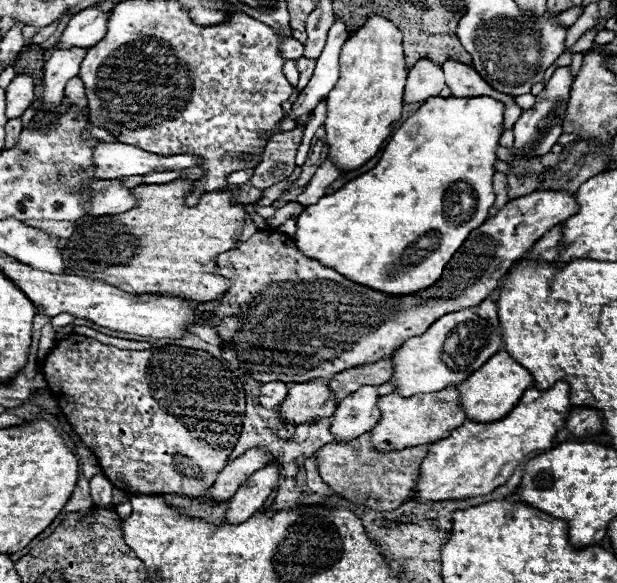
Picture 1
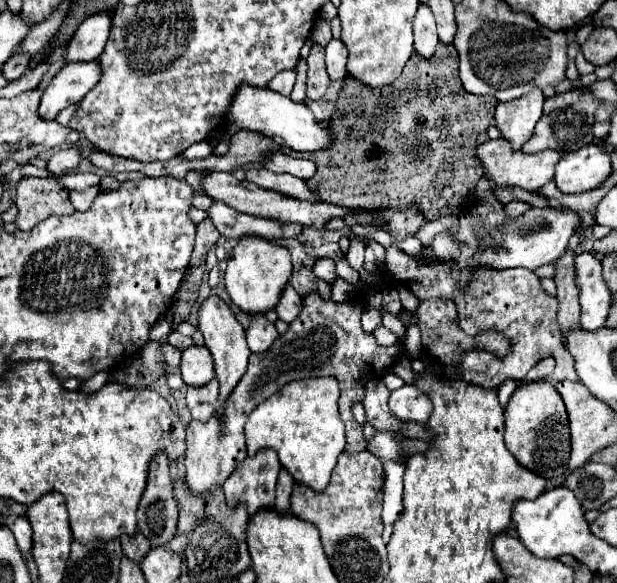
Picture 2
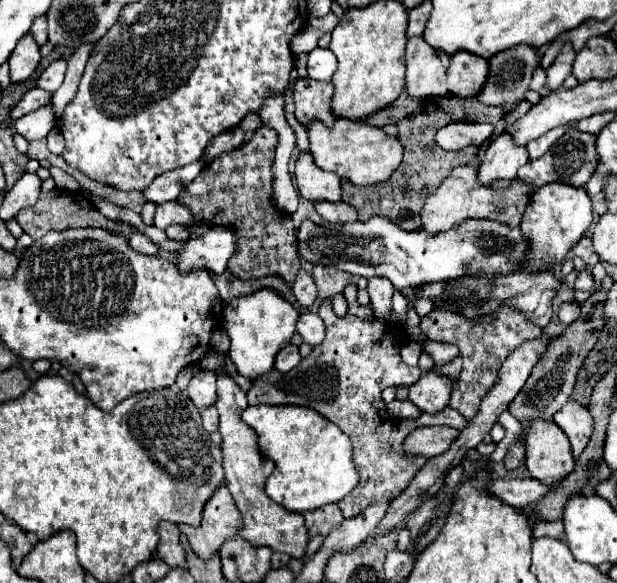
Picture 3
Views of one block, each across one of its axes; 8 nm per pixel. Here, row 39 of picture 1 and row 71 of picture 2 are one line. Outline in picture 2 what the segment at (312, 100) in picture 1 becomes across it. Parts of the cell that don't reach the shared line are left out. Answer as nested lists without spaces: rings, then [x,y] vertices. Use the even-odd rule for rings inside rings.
[[[330,40],[326,46],[326,66],[330,80],[344,80],[348,76],[346,72],[346,60],[348,50],[342,40]]]

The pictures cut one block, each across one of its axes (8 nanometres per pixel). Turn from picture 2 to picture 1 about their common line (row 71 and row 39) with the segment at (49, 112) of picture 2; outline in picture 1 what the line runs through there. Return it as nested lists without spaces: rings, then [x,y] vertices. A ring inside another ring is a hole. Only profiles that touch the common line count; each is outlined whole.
[[[92,4],[90,8],[80,10],[68,22],[56,48],[92,48],[92,44],[100,42],[104,38],[104,32],[108,30],[108,16],[110,12],[104,12],[100,4]]]

